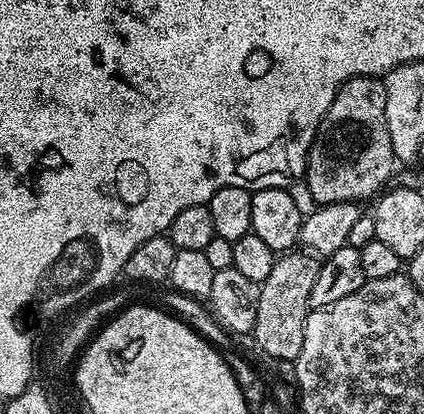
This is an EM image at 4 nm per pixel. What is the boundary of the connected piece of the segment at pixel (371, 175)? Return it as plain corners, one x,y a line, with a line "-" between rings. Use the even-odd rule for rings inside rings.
356,75
341,86
335,101
331,101
327,113
321,118
321,127
317,130
313,149
309,152
309,162
305,164
303,183
309,186
309,195
314,199
314,204
360,204
361,199
372,200
386,186
384,183
392,177
395,166
391,133
387,133
386,113
387,89
380,78

